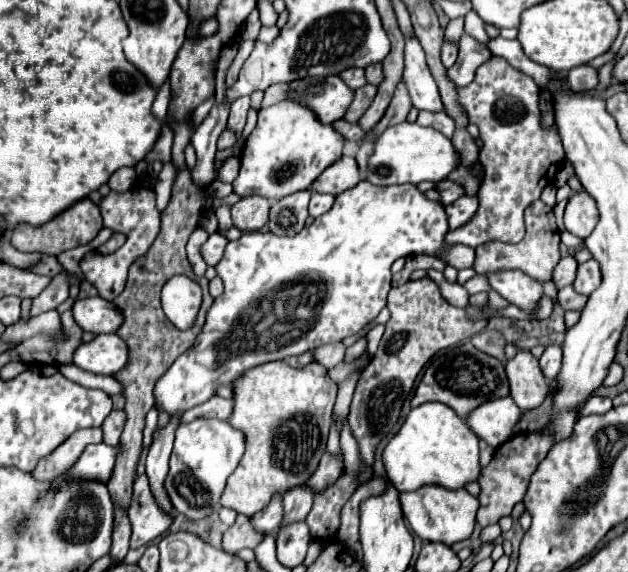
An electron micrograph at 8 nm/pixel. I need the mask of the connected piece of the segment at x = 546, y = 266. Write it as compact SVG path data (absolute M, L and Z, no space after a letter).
M535 200L525 210L525 226L527 226L527 234L517 244L501 244L499 240L489 240L489 244L481 244L481 248L475 248L477 258L473 268L477 270L477 274L519 268L533 280L539 280L539 282L551 280L551 272L559 262L559 232L557 232L553 210L545 202Z

